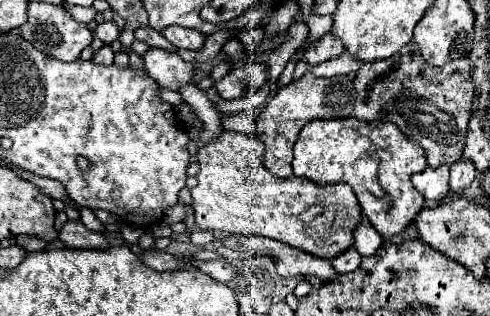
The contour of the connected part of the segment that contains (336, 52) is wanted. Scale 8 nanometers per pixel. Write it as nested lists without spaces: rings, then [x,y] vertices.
[[[327,33],[305,51],[303,61],[307,61],[309,65],[319,65],[333,57],[343,55],[343,51],[345,51],[345,45],[341,45],[341,41],[337,41],[337,37],[333,37],[333,33]]]

